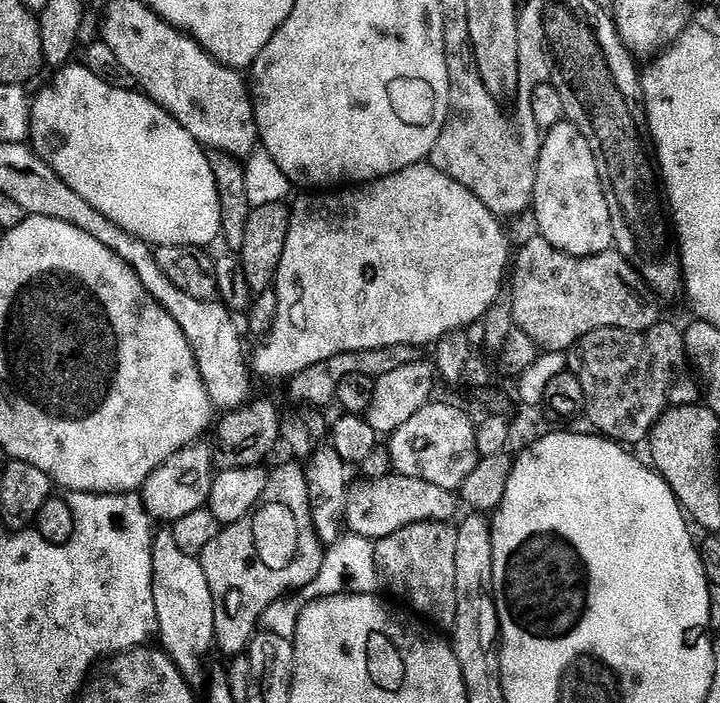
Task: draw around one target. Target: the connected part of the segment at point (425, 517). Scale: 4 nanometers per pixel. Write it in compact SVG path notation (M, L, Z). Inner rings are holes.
M390 472L387 476L360 482L347 491L344 524L351 534L375 542L414 523L450 522L455 519L453 516L458 507L455 493L421 479Z

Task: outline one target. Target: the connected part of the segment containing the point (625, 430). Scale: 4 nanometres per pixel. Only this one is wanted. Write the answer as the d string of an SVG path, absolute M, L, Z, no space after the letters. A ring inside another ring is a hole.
M656 324L647 328L594 330L583 336L566 356L567 371L576 376L584 392L583 414L588 415L599 435L621 446L643 445L647 441L656 419L681 399L676 387L690 368L679 327Z

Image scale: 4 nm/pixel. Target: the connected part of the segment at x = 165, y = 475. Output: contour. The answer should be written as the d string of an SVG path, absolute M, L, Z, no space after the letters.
M203 442L188 444L181 452L171 456L158 470L154 470L144 480L138 495L144 502L144 511L153 521L175 522L186 518L186 514L201 511L207 505L208 495L214 479L214 452Z

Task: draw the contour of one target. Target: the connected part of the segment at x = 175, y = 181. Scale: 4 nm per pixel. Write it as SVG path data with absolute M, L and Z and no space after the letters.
M69 62L61 68L55 69L54 77L41 90L30 104L30 147L39 159L52 168L56 177L70 190L76 192L88 202L94 210L101 212L106 219L116 224L122 231L144 241L149 246L161 248L194 248L203 249L203 244L212 244L221 239L223 226L223 210L220 208L219 191L216 189L215 176L211 172L209 157L205 149L196 143L196 139L185 130L165 108L157 106L150 97L139 90L109 84L99 80L83 63Z

